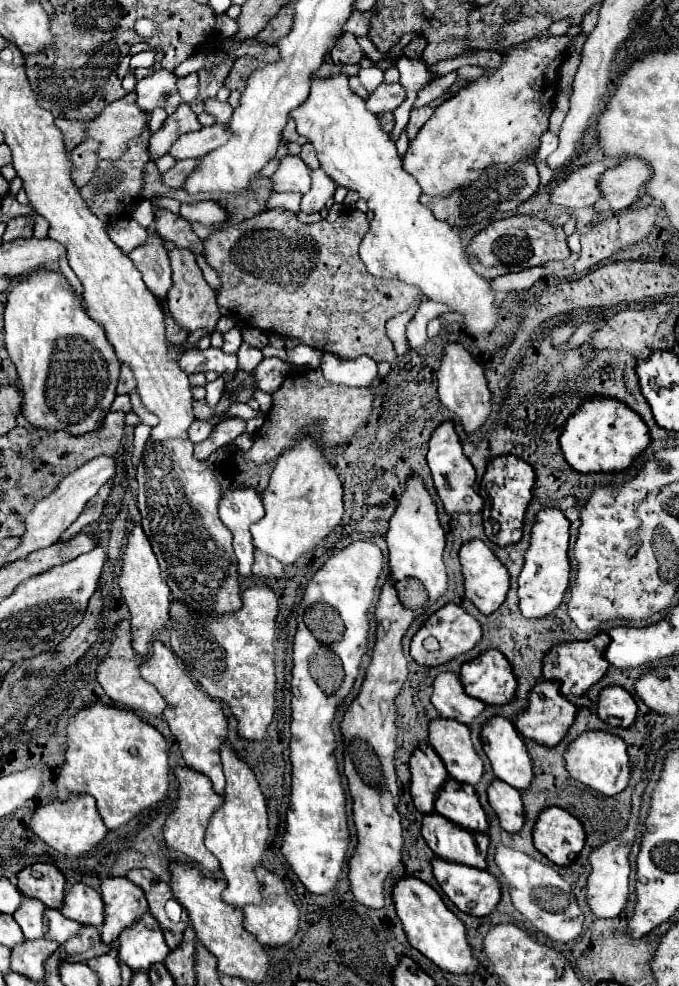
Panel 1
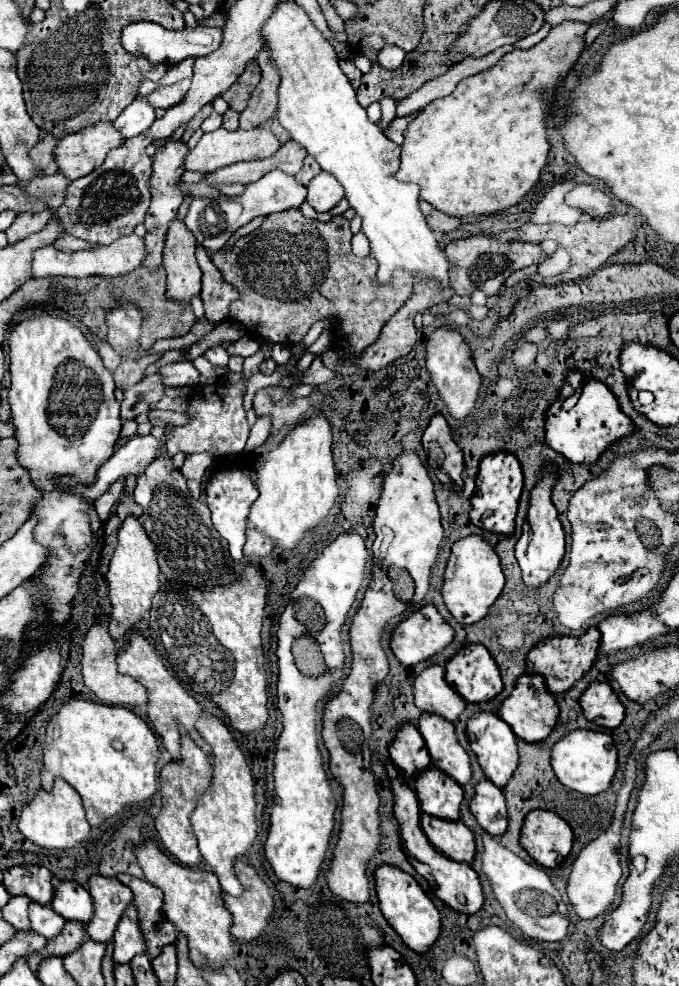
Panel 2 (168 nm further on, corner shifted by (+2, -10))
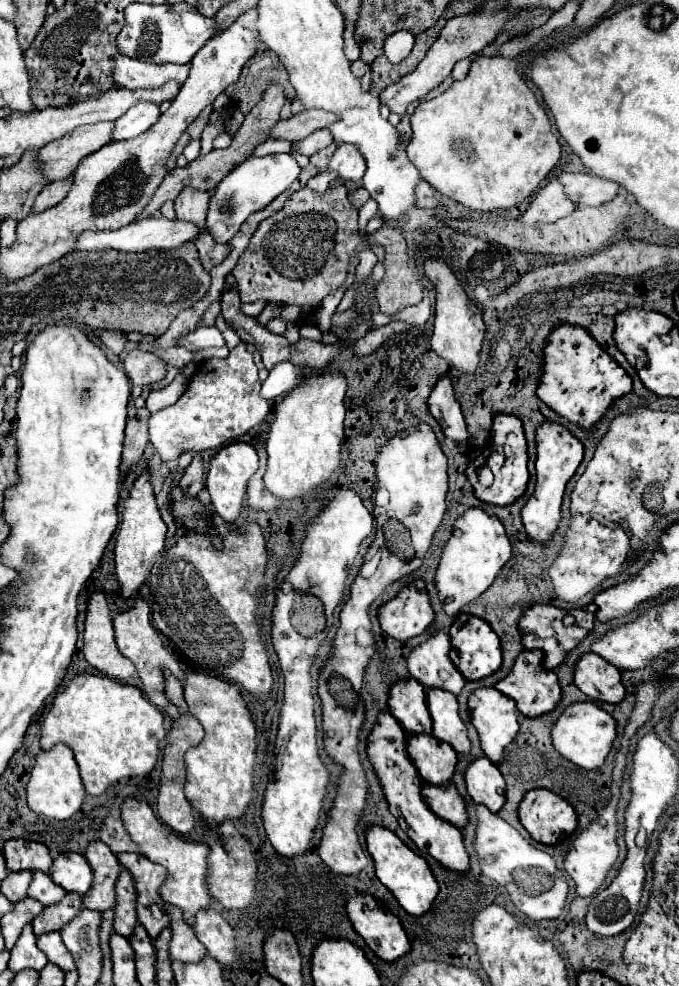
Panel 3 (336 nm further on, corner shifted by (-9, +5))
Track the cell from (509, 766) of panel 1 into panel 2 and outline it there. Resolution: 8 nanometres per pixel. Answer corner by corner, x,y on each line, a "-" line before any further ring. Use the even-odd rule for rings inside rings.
476,712
466,722
466,732
470,732
470,748
478,758
480,768
484,770
486,778
492,780
498,788
506,786
506,782
512,778
516,766
518,766
518,748
516,748
516,736
510,730
510,726
492,712

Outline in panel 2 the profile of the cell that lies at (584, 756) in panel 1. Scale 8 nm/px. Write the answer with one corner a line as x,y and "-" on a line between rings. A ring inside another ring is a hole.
574,730
562,736
562,740
554,744
550,764
554,768
554,774
566,788
572,788
580,794
594,796
610,786
616,772
616,758
618,758
616,746
610,734
596,732
596,730

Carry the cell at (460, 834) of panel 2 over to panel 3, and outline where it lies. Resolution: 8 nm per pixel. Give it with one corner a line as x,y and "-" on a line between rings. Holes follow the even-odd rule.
423,785
423,797
429,805
429,809
445,819
447,823
463,829
469,823
469,815
465,809
465,803
461,795
457,793
455,785
447,785
445,789
433,789
433,785

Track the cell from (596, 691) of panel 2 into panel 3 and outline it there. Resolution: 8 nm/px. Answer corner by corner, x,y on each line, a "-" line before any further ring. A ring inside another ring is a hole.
587,653
577,661
575,683
593,701
619,703
625,697
621,671
595,653

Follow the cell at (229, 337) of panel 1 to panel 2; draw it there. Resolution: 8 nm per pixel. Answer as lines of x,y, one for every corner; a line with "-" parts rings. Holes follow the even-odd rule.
218,346
218,348
208,348
208,352
206,354
202,354
204,358
208,358
212,364
216,364
216,366
226,366
228,364
228,352
226,352
226,348
224,346

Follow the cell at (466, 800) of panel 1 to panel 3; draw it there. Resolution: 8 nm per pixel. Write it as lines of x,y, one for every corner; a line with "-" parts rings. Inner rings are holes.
419,735
407,737
407,751
425,783
451,783
457,767
457,753
451,745
437,741
433,735

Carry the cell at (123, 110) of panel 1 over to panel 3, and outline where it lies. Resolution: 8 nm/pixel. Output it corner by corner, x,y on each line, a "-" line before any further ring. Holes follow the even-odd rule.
113,121
81,125
71,133
63,135
61,139
55,139
49,145
41,147
39,157
45,165
43,167
45,177
51,181
69,179
83,157
99,151
103,145
111,141
113,129
115,129

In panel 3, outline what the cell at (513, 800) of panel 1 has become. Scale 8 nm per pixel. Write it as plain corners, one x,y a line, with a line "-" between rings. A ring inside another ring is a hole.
487,757
473,761
465,773
465,781
467,793
475,803
499,813
499,809
505,805
505,779
493,761

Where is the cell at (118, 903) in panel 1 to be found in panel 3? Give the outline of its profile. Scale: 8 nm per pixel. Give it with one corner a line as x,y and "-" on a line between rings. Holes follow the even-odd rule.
93,841
87,851
85,851
85,859
89,861
91,869
93,869
93,889
89,893
85,893
83,897
83,905
87,909
93,911
107,911
113,909
117,903
117,893
115,893
115,883
119,879
121,873
121,863
119,859
111,853
111,849
101,843
101,841

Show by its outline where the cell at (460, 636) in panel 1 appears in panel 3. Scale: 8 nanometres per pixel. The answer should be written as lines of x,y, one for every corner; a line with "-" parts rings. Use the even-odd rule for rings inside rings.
421,585
405,587
395,599
379,609
381,629
399,641
409,641
429,629
435,621
435,611
427,589

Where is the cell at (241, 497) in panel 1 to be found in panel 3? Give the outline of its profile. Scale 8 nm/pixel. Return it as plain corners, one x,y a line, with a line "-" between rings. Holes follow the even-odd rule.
243,441
237,443
229,443
227,447
223,447
209,465
209,473
207,473
207,491
211,495
211,503
215,507
215,511
229,523
235,523
241,517
243,511
243,503
247,497
247,483
249,479
257,473
259,469
259,455
257,451

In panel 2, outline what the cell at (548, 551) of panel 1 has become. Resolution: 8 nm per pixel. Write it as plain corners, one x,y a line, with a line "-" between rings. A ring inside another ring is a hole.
542,472
536,488
530,494
528,516
522,526
522,536
516,542
516,560
522,568
524,584
530,588
542,586
556,572
564,556
564,530
558,520
558,512
554,512
554,504
550,504
550,484
554,484
554,476
550,476
550,472

